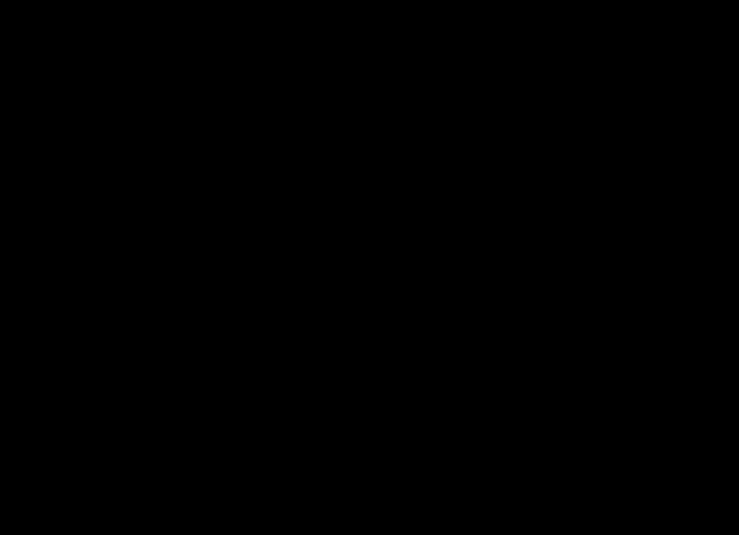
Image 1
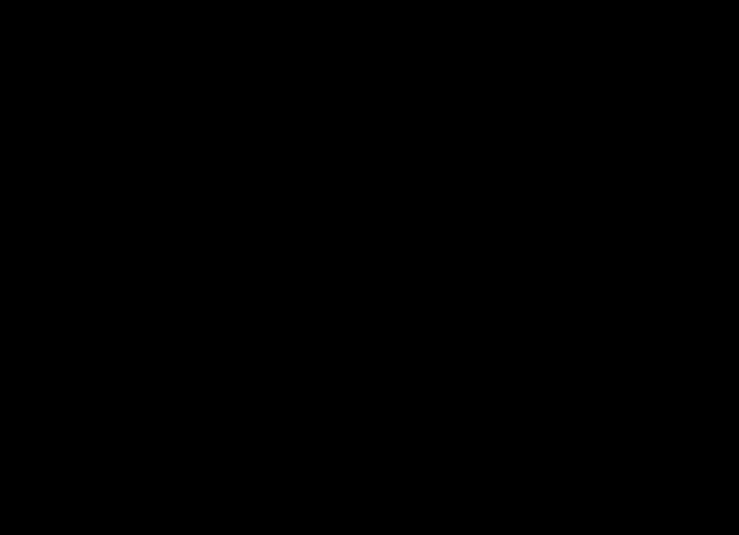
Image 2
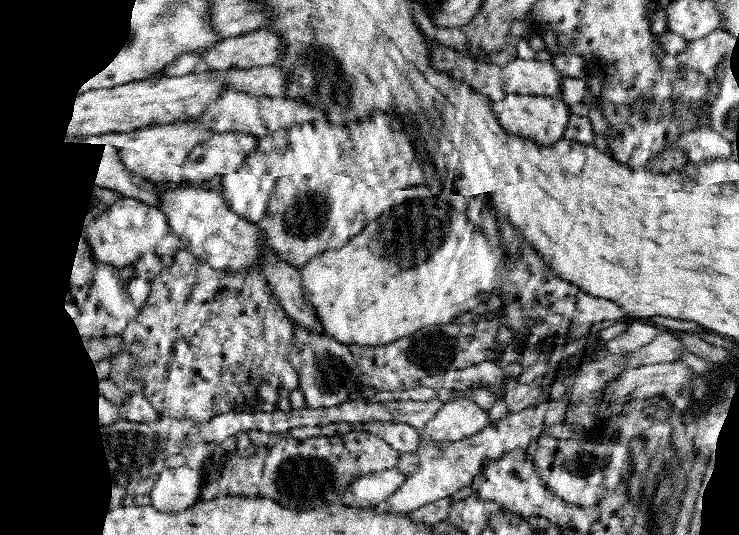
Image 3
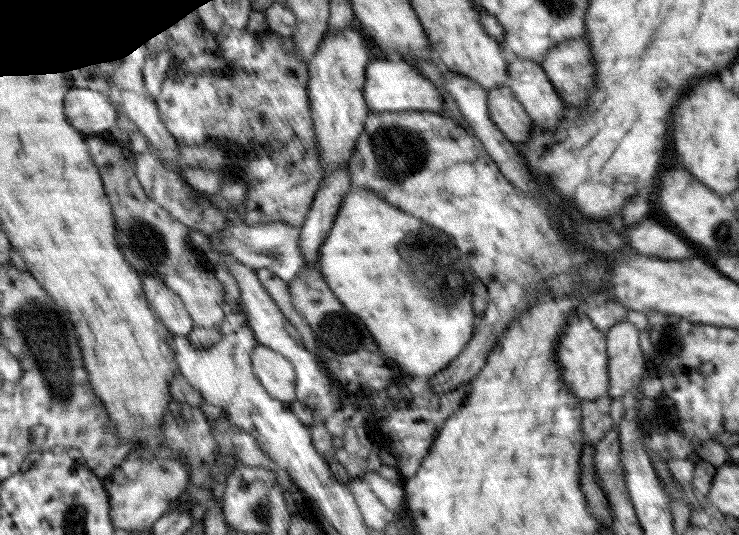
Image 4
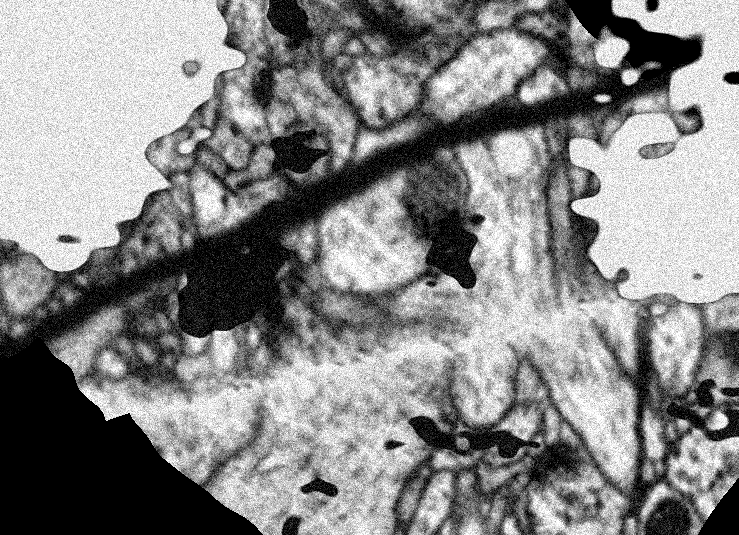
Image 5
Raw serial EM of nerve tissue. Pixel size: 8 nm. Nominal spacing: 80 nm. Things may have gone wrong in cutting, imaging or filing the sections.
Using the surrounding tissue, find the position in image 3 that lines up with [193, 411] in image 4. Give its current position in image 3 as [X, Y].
[468, 502]

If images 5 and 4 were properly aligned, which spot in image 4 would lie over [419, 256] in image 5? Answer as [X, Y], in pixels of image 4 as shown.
[465, 315]

